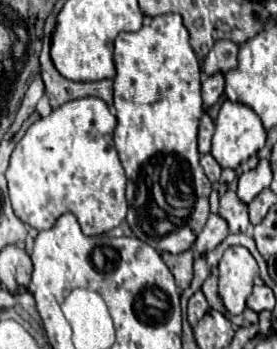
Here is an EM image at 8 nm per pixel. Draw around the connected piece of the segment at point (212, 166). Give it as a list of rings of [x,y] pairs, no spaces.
[[[203,155],[203,157],[201,157],[201,167],[203,167],[203,171],[205,171],[205,175],[209,177],[211,183],[219,181],[219,177],[221,177],[221,167],[219,167],[219,163],[213,159],[213,155]]]

